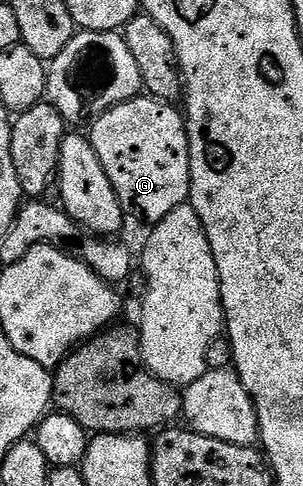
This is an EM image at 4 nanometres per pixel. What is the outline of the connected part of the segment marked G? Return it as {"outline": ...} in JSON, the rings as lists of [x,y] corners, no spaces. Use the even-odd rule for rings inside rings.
{"outline":[[[150,94],[134,96],[132,100],[121,102],[107,112],[96,116],[90,125],[89,139],[97,158],[101,158],[101,166],[105,166],[105,174],[109,174],[109,182],[128,217],[140,216],[148,220],[148,225],[158,224],[165,214],[177,210],[177,206],[188,203],[191,199],[191,159],[189,158],[189,138],[187,122],[182,111],[174,108],[174,103],[157,100]]]}

